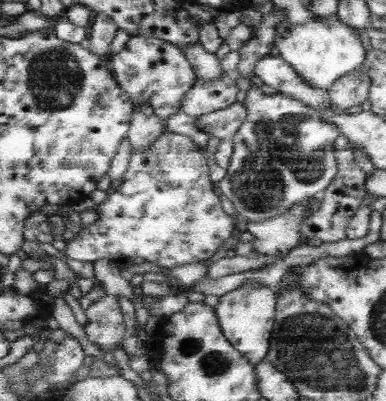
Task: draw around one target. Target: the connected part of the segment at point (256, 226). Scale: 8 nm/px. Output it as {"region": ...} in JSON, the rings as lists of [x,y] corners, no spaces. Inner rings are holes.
{"region":[[[308,200],[291,207],[284,215],[270,217],[263,221],[246,221],[242,228],[254,237],[254,251],[262,255],[286,255],[292,247],[300,243],[298,227],[308,216]]]}

